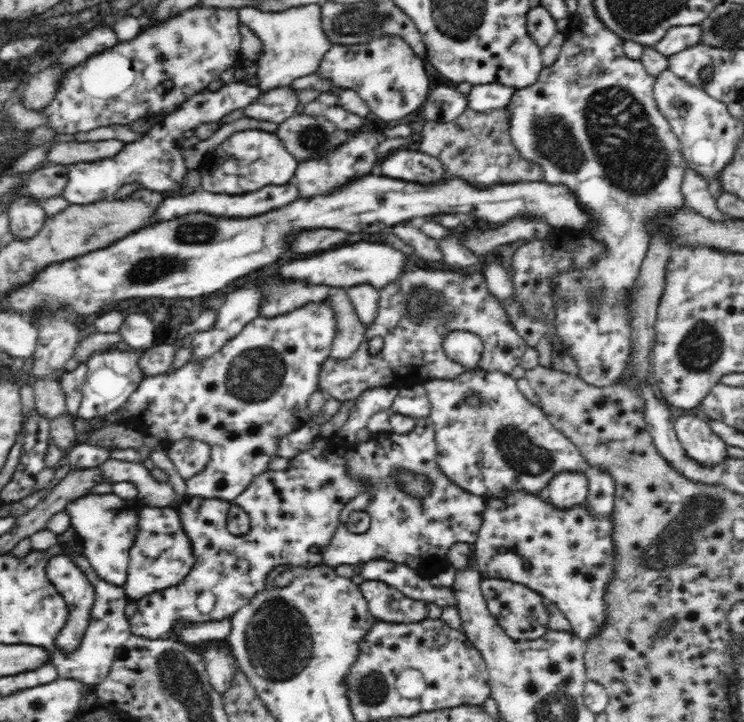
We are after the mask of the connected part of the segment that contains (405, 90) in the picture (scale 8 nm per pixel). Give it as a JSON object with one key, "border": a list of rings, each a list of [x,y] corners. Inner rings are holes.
{"border":[[[382,36],[365,44],[332,45],[323,58],[318,76],[331,80],[334,86],[352,89],[378,119],[400,120],[422,107],[430,90],[424,60],[400,36]]]}

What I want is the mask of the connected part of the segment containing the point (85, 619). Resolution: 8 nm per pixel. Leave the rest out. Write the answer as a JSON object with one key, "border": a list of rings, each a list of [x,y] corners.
{"border":[[[61,552],[53,556],[46,564],[46,575],[50,583],[60,593],[60,596],[68,603],[68,620],[62,630],[58,630],[56,645],[64,653],[72,652],[81,643],[91,616],[90,611],[94,604],[95,590],[82,581],[82,576],[76,562],[67,553]]]}

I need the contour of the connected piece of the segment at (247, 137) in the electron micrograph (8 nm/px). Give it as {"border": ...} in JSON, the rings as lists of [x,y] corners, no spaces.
{"border":[[[254,129],[235,132],[222,144],[216,146],[208,166],[210,166],[208,168],[210,176],[202,176],[200,189],[214,194],[234,196],[251,193],[268,185],[280,186],[293,182],[297,160],[275,133]]]}

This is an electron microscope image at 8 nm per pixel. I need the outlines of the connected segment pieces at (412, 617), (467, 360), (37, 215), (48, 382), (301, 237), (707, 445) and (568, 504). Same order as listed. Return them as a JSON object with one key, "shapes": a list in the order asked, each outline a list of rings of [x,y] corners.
{"shapes":[[[[378,580],[359,585],[369,610],[375,618],[391,623],[410,623],[427,618],[426,603],[408,598],[401,590]]],[[[452,331],[443,342],[448,358],[460,363],[465,370],[476,370],[483,354],[482,339],[472,332]]],[[[23,192],[20,198],[9,204],[7,210],[13,239],[26,239],[36,234],[48,217],[35,199]]],[[[48,377],[33,386],[35,409],[47,419],[61,417],[68,412],[65,394],[57,377]]],[[[310,227],[310,230],[296,230],[302,231],[302,234],[298,234],[298,238],[294,240],[292,244],[292,250],[294,252],[317,252],[318,250],[331,250],[336,247],[340,247],[348,240],[348,231],[341,231],[332,228],[324,227]]],[[[681,415],[673,424],[690,461],[700,466],[718,466],[728,460],[726,444],[710,429],[705,417]]],[[[556,474],[552,482],[545,486],[541,498],[563,510],[583,505],[588,494],[588,482],[584,474]]]]}

